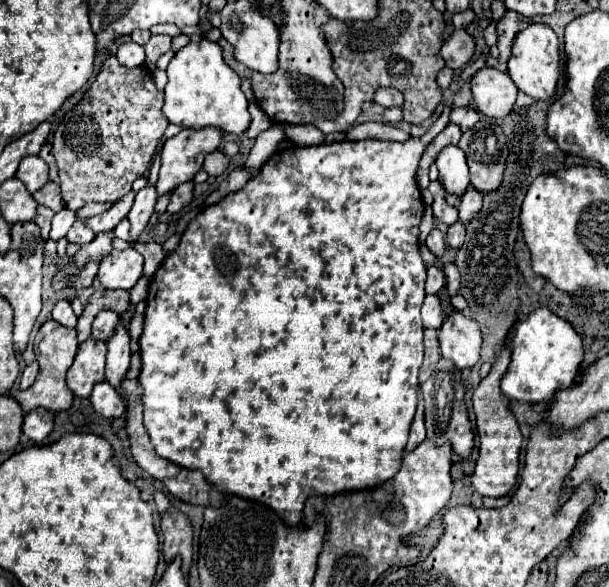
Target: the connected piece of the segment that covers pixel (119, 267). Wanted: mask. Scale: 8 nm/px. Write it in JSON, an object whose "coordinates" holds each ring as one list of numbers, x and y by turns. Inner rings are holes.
{"coordinates":[[113,250,109,256,105,256,101,260,99,272,97,272,97,280,101,282,103,288,123,288,123,290,131,290,137,280,143,274,143,256,133,250]]}

